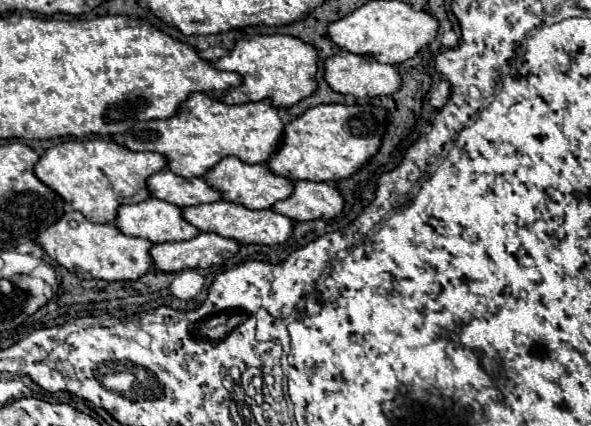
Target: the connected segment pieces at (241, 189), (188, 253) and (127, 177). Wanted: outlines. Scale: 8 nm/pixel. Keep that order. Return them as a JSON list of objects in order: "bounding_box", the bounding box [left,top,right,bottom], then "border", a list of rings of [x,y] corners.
[{"bounding_box":[205,156,293,210],"border":[[[225,156],[211,172],[205,174],[205,180],[223,192],[223,200],[243,204],[251,210],[271,208],[275,202],[289,198],[293,192],[293,182],[271,172],[267,164],[245,164],[237,156]]]},{"bounding_box":[151,232,239,272],"border":[[[203,232],[185,242],[163,242],[151,248],[151,258],[161,272],[181,272],[187,268],[209,268],[233,258],[239,242],[215,232]]]},{"bounding_box":[35,138,167,222],"border":[[[103,138],[67,140],[49,148],[35,166],[35,176],[53,188],[73,210],[91,222],[113,222],[123,204],[149,198],[147,178],[167,166],[167,158],[157,152],[131,152],[129,148]]]}]

